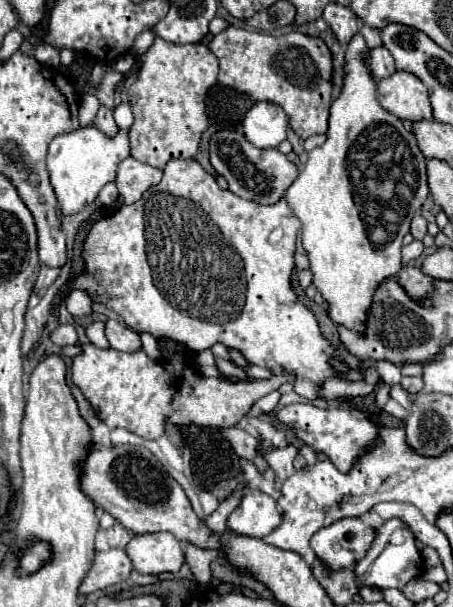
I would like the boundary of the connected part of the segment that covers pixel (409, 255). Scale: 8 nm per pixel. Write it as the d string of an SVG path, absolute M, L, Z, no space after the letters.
M413 241L409 245L403 247L403 265L407 265L411 259L417 259L423 253L423 243L421 241Z

